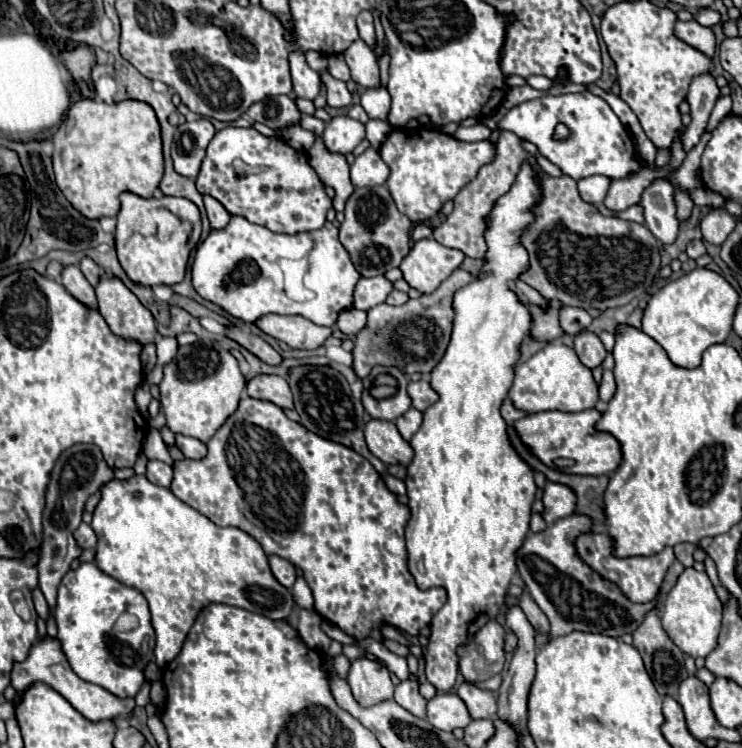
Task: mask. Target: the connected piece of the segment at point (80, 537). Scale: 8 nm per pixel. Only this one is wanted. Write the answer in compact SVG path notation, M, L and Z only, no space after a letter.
M82 523L78 527L78 531L74 533L74 537L82 549L96 549L96 545L98 545L98 537L88 523Z

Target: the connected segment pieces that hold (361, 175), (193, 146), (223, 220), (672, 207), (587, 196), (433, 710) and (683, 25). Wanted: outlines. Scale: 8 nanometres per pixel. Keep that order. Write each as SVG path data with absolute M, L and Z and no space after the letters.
M368 147L356 161L350 165L350 179L356 187L374 187L384 185L390 175L390 167L382 161L376 147Z
M206 117L186 121L184 125L180 125L174 133L172 143L172 161L176 173L188 179L196 179L202 159L206 157L206 147L214 135L216 129Z
M204 197L204 207L206 207L210 227L214 231L222 231L230 221L230 213L226 213L226 209L222 209L222 205L218 201L214 201L212 197Z
M666 179L652 181L640 199L644 209L646 227L652 235L662 243L672 243L678 233L678 217L676 217L676 199L674 187Z
M594 175L594 177L586 177L582 181L578 181L578 191L580 191L580 197L592 205L600 205L606 197L606 191L608 191L608 185L610 185L610 179L608 177L602 177L602 175Z
M438 693L428 701L428 721L440 731L464 729L472 717L456 693Z
M692 19L692 21L678 21L678 23L676 23L676 29L674 29L674 35L676 35L680 41L692 45L694 49L702 51L702 53L708 55L708 57L712 57L714 51L716 51L716 39L714 39L712 29L702 27L702 25L700 25L698 21L694 21L694 19Z

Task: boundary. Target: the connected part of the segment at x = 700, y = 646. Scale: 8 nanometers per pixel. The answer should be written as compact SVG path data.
M692 567L684 569L678 583L666 595L662 609L662 627L674 645L690 657L706 657L718 647L718 635L722 629L722 601L718 599L706 573L698 573Z

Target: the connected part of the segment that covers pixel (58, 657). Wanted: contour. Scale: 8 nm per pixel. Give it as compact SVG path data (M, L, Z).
M44 639L44 641L36 641L30 649L30 655L26 661L14 665L12 669L12 687L16 691L24 691L28 689L28 685L32 683L46 683L48 687L52 687L54 691L58 691L78 713L82 713L82 717L86 717L88 721L104 721L104 719L110 719L110 721L116 721L120 717L124 719L130 719L134 715L134 699L120 699L120 697L114 697L110 691L94 685L94 683L88 683L88 681L82 681L68 665L62 649L58 649L58 639Z

